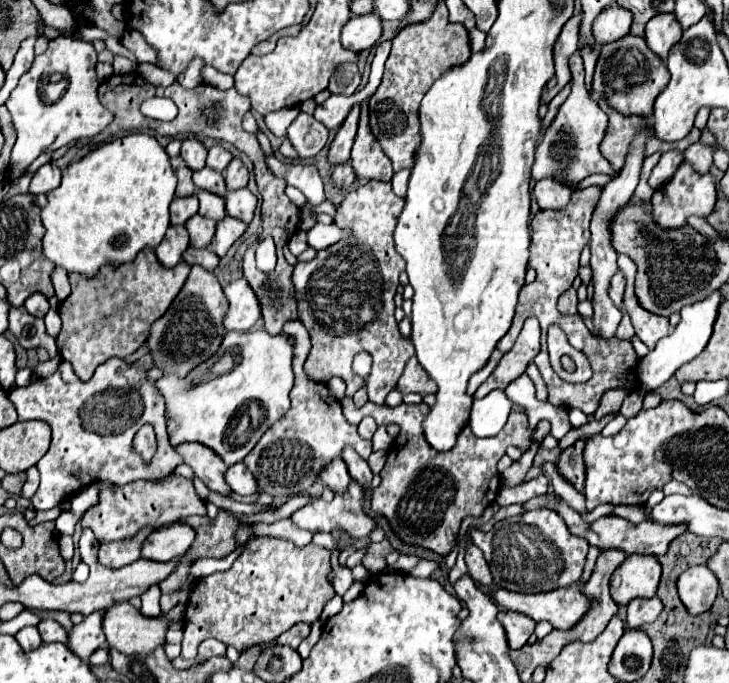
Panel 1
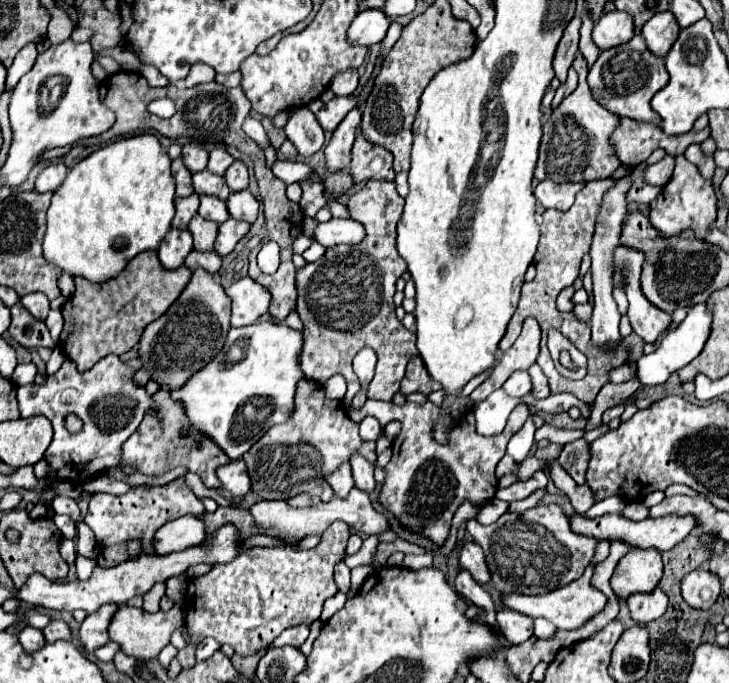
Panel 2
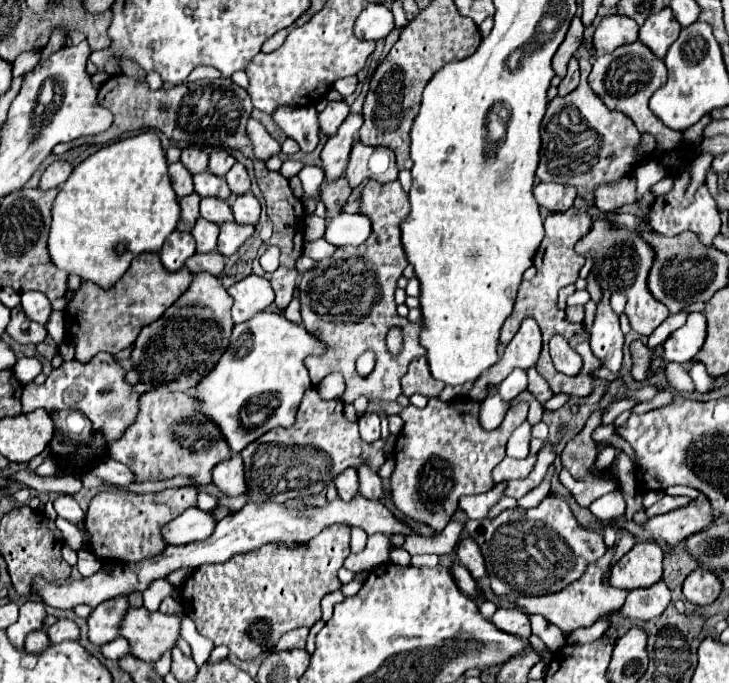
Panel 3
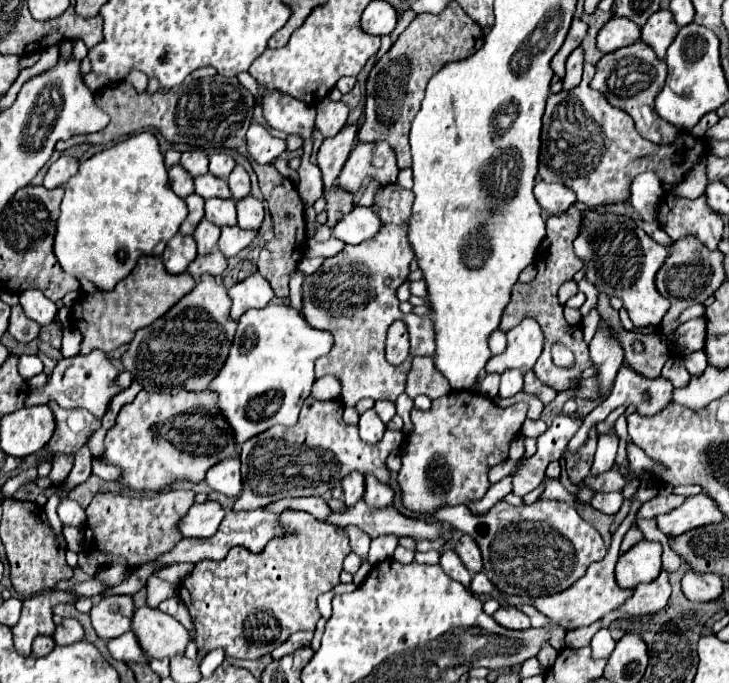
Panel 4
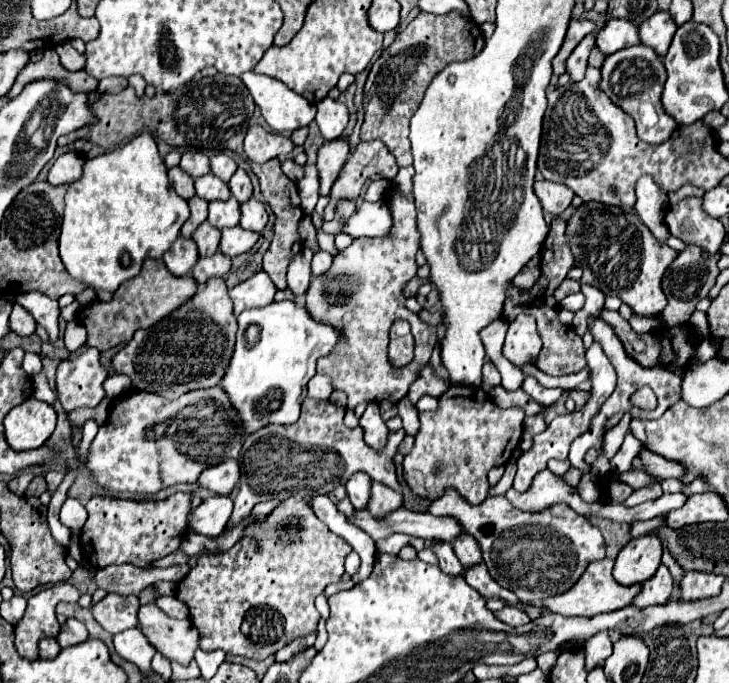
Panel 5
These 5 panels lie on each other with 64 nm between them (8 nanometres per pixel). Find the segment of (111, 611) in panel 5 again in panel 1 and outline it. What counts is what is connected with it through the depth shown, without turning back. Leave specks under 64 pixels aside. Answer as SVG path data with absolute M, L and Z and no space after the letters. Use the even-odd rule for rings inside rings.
M104 610L88 614L80 624L76 624L70 632L70 642L68 646L76 656L82 660L88 660L88 656L106 644L106 636L102 630L102 620L104 620Z

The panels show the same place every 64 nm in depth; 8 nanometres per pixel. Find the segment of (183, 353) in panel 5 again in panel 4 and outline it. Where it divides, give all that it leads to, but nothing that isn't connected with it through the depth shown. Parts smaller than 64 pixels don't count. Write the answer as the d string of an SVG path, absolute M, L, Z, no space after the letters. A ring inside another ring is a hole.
M202 276L196 288L186 294L174 308L158 318L148 328L136 332L120 362L136 382L148 392L178 392L208 390L224 366L232 348L236 322L230 318L232 300L224 284L216 276Z

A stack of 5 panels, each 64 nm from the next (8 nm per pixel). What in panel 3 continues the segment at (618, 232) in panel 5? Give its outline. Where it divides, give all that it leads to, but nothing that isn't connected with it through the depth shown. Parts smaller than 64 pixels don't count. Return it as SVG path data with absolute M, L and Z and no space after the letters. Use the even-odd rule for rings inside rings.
M596 218L590 232L576 242L576 252L584 258L592 258L592 276L596 282L608 290L626 296L626 316L632 328L640 336L650 336L656 326L660 326L668 318L668 308L652 296L648 290L648 272L656 260L656 250L640 236L638 230L618 228L604 218Z

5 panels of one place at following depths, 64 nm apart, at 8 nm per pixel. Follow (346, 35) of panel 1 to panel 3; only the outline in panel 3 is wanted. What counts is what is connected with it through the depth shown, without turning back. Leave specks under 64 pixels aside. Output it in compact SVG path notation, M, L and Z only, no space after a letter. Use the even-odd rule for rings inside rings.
M370 2L356 20L356 36L364 40L386 38L394 28L394 14L388 6Z

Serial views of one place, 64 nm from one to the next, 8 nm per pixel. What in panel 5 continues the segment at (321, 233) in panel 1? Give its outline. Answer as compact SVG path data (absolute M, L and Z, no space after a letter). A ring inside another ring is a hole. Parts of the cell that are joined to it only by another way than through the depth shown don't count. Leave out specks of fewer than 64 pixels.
M386 200L378 202L364 202L352 220L344 226L344 232L350 234L352 238L362 238L362 236L386 236L392 228L392 212L388 208Z

